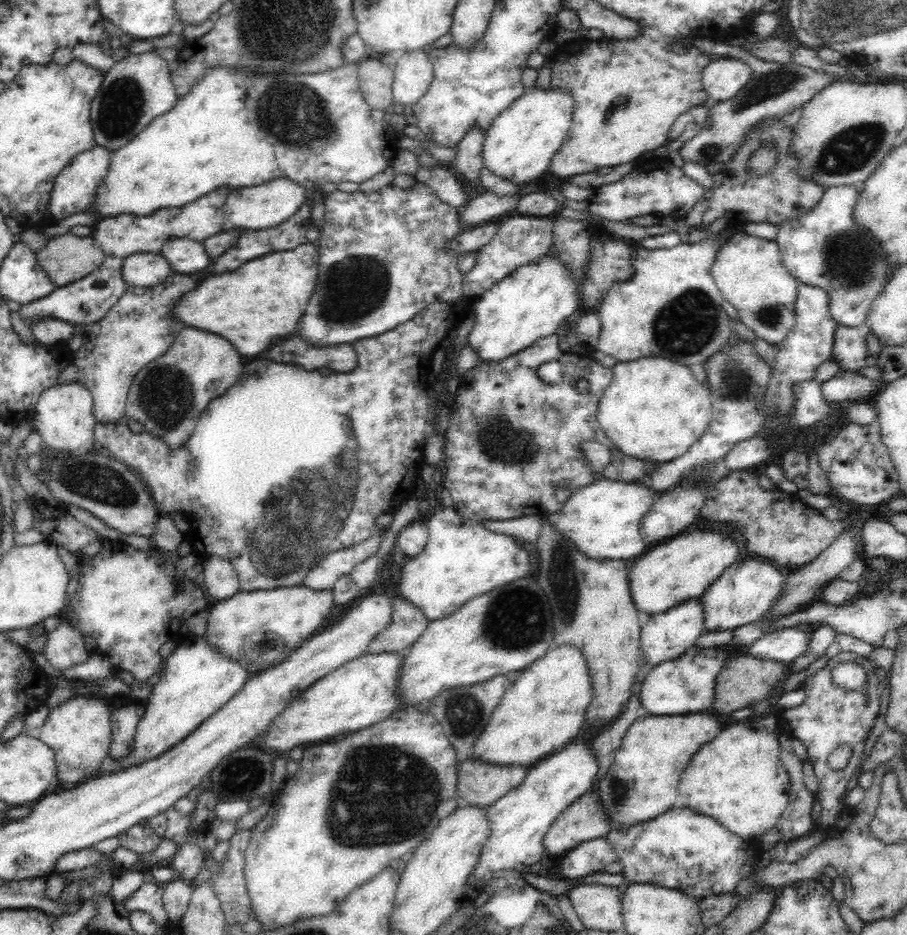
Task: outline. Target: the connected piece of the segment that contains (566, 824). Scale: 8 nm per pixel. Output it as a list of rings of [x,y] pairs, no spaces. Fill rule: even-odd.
[[[591,789],[561,812],[543,836],[542,844],[548,854],[565,854],[583,840],[605,838],[611,829],[598,793]]]

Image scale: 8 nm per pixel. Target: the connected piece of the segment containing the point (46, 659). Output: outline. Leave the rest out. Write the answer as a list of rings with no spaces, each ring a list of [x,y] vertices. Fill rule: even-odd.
[[[61,619],[60,624],[47,633],[47,642],[40,660],[52,672],[72,668],[88,660],[84,633],[73,622]]]

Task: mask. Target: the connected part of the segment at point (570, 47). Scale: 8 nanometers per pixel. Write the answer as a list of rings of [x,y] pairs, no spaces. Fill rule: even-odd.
[[[649,26],[642,27],[640,34],[637,37],[630,37],[626,40],[618,39],[603,39],[601,41],[593,41],[585,38],[578,38],[566,43],[560,43],[555,48],[554,54],[549,56],[550,63],[554,63],[552,68],[552,81],[550,88],[564,88],[567,92],[570,92],[571,98],[573,98],[573,112],[572,114],[572,127],[560,147],[560,150],[556,151],[556,154],[552,157],[550,166],[547,170],[547,177],[554,179],[554,181],[572,181],[572,177],[576,174],[584,174],[586,172],[597,172],[598,168],[602,166],[618,166],[626,162],[631,162],[636,158],[643,156],[645,152],[653,151],[655,148],[663,146],[668,140],[670,130],[672,129],[675,120],[682,114],[686,113],[690,108],[703,105],[708,99],[707,93],[704,91],[702,85],[702,72],[706,65],[710,64],[714,60],[715,56],[711,56],[702,52],[694,45],[685,46],[681,41],[678,41],[675,37],[669,37],[662,34],[658,27]]]

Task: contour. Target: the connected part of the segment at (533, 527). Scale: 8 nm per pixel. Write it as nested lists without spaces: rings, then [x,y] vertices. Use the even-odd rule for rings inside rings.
[[[530,515],[508,520],[483,520],[483,525],[492,532],[514,537],[523,545],[533,545],[539,535],[541,517]]]

